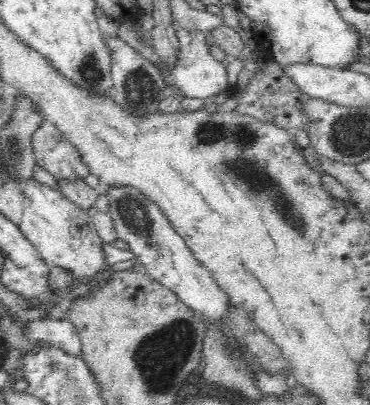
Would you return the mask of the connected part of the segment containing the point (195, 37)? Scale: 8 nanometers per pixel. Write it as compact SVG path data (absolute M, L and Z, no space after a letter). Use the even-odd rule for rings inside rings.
M177 28L177 37L180 45L178 64L163 74L168 85L176 85L184 91L188 98L212 98L216 94L228 89L228 73L226 67L210 53L211 37L206 36L205 30Z

